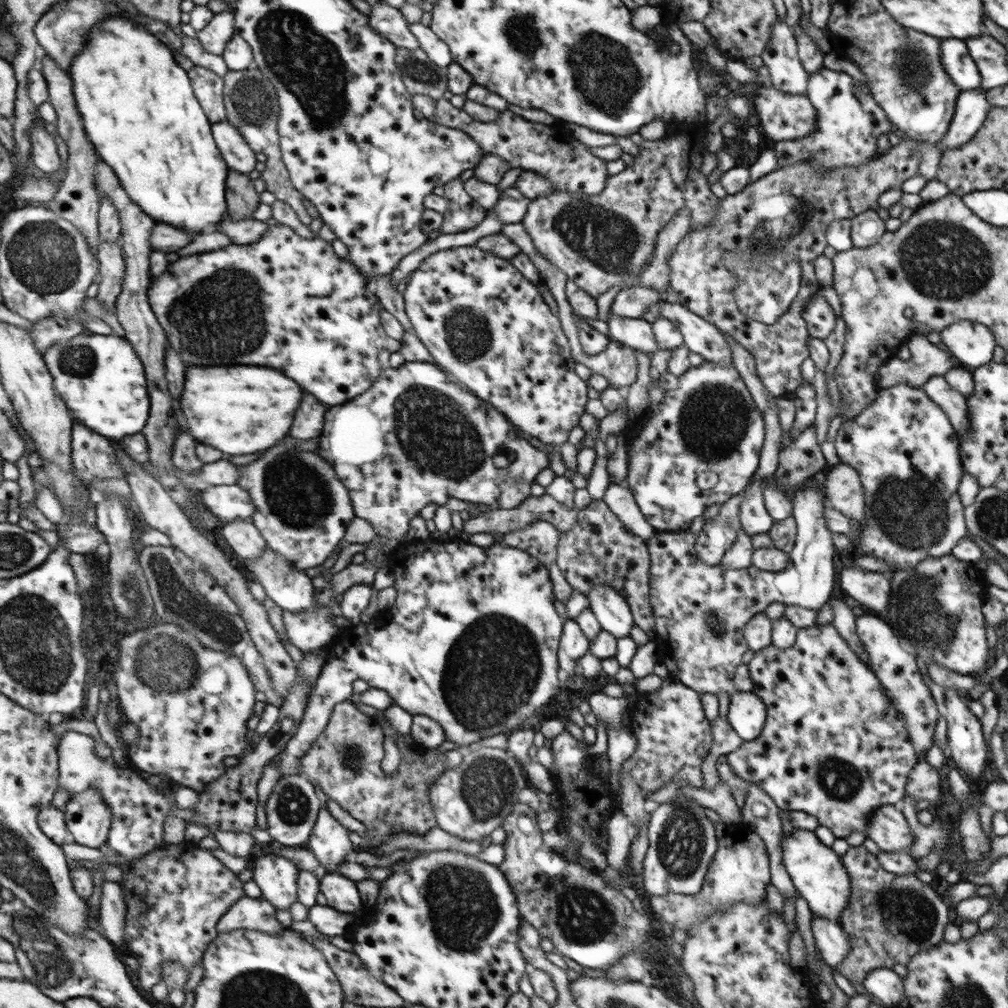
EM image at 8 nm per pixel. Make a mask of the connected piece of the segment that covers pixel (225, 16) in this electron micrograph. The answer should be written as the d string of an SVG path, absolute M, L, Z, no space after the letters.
M236 6L217 14L206 26L206 29L198 32L198 38L208 53L224 56L231 40L236 34Z

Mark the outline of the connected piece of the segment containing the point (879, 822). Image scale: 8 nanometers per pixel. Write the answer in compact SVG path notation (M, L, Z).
M899 806L880 807L868 823L866 836L884 852L910 852L914 834Z

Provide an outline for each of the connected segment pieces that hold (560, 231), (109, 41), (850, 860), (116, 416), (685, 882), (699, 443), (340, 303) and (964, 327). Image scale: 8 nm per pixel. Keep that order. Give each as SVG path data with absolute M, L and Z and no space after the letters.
M675 122L667 123L667 133L663 139L644 140L638 146L638 155L634 155L632 164L618 174L610 176L607 188L599 195L574 194L568 191L556 191L532 199L528 210L521 220L526 232L530 235L536 250L553 266L567 274L578 288L588 292L592 298L608 292L612 286L620 286L626 280L638 277L645 268L646 262L653 257L658 246L659 232L684 210L690 210L689 232L704 230L711 226L718 215L718 196L710 192L706 176L700 171L702 160L708 154L704 142L698 138L696 128L707 128L708 122Z
M108 18L98 26L91 29L92 39L71 67L89 138L118 173L130 197L158 222L172 223L194 234L202 234L208 226L217 230L230 215L227 180L232 168L215 139L213 123L196 94L189 70L180 65L170 45L135 21Z
M864 846L849 847L846 854L843 854L842 861L851 877L851 900L847 910L843 912L837 922L850 937L852 951L842 965L832 970L844 975L850 983L862 984L872 970L892 969L896 964L906 967L915 955L931 950L933 946L943 942L944 928L948 922L952 921L949 915L953 912L951 905L938 895L930 884L920 882L916 873L898 876L898 874L884 870L880 866L877 856L870 853Z
M82 333L50 347L45 358L75 422L82 422L94 432L120 441L142 433L150 423L152 398L146 368L135 345L126 336Z
M679 790L677 793L676 800L661 803L649 818L649 847L642 870L642 888L646 895L698 894L706 876L706 868L715 858L716 842L719 840L714 836L714 822L708 820L698 797L690 799Z
M705 361L699 367L691 366L678 379L680 386L676 390L665 391L664 399L652 408L650 420L646 424L639 422L634 434L623 439L629 468L625 485L646 523L656 532L685 531L710 504L723 504L743 493L759 469L759 460L766 445L763 412L733 364L720 366Z
M272 225L270 231L255 243L241 245L232 243L222 249L205 251L188 255L187 257L175 258L173 266L166 274L155 278L151 285L151 303L152 308L159 315L160 322L167 331L171 346L184 354L188 364L200 364L200 366L236 366L236 364L256 364L256 366L270 366L270 368L280 368L280 372L288 372L294 380L300 380L308 392L320 396L324 404L343 405L356 398L356 395L362 395L363 392L370 390L371 384L380 378L380 372L383 370L378 361L380 350L398 351L402 344L387 335L386 329L382 323L382 305L373 288L364 279L363 273L352 264L347 258L340 258L334 250L332 243L324 238L308 238L300 235L295 228L288 225Z
M962 319L946 327L940 336L949 354L961 366L975 369L994 360L998 342L988 325Z

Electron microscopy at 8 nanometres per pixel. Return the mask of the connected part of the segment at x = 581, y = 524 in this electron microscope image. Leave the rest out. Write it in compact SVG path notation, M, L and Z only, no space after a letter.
M602 500L592 501L586 509L580 510L578 517L578 523L570 531L561 532L559 546L557 547L557 565L564 573L568 584L574 591L580 591L584 595L588 594L598 584L612 586L632 608L636 624L653 639L657 636L657 627L649 598L651 555L647 548L647 542L641 540L640 536L629 532L620 518L614 512L611 512Z

